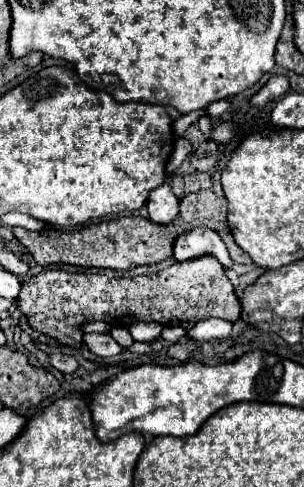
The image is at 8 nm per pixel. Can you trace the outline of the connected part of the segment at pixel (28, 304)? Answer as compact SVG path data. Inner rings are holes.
M210 255L174 263L154 275L108 279L96 273L68 273L42 271L22 283L18 295L18 309L26 315L28 325L62 345L82 345L82 325L90 321L104 321L112 327L126 327L132 321L156 321L162 325L180 325L190 331L198 321L220 317L234 323L240 317L240 301L224 267Z

